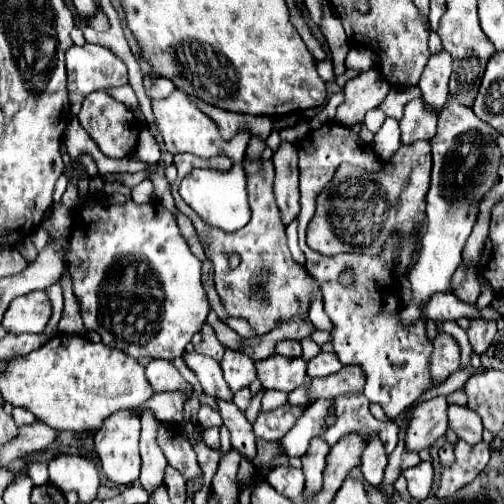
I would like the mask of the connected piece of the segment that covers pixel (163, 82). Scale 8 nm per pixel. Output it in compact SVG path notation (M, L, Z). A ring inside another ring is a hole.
M157 76L157 78L153 80L151 88L149 88L149 96L151 96L153 100L159 100L159 98L167 98L173 90L175 90L175 86L173 86L171 80Z

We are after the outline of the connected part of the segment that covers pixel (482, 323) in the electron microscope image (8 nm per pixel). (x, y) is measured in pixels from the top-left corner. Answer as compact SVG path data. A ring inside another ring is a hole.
M471 320L469 328L467 328L467 336L469 336L473 352L481 356L489 348L495 332L497 332L495 322L491 322L491 320Z

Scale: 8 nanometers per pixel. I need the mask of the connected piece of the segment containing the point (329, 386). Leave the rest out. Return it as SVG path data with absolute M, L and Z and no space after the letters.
M345 366L335 376L327 376L325 380L311 380L311 398L337 398L343 394L363 392L365 374L361 368Z

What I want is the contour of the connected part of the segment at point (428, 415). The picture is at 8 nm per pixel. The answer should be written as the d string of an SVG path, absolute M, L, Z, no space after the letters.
M435 396L415 406L407 430L405 430L405 450L421 452L433 446L447 432L447 400L445 396Z

